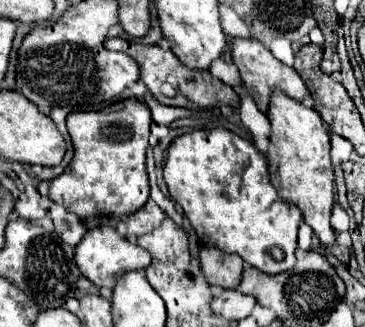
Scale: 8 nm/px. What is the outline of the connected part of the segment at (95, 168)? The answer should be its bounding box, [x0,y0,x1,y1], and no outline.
[49,98,151,220]

